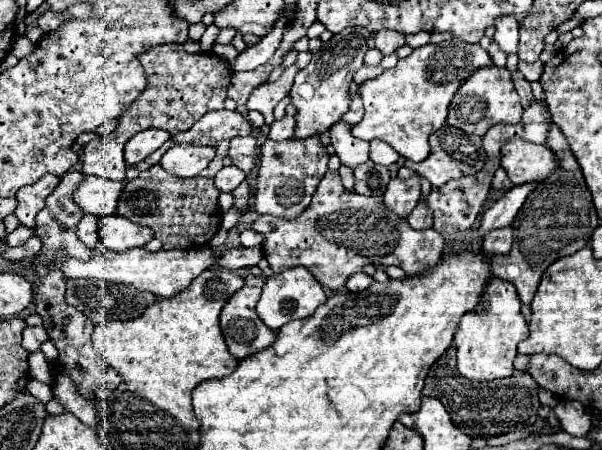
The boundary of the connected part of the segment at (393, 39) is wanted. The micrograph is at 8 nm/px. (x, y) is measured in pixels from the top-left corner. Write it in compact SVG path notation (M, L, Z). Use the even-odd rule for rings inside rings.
M379 30L375 36L373 36L373 42L375 42L375 48L381 52L381 54L391 54L395 52L399 46L405 44L405 36L401 32L395 32L395 30Z

